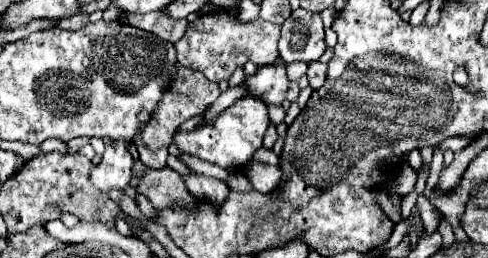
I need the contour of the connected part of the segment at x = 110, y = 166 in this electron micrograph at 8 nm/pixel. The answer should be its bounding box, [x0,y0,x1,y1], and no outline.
[91,142,133,194]

